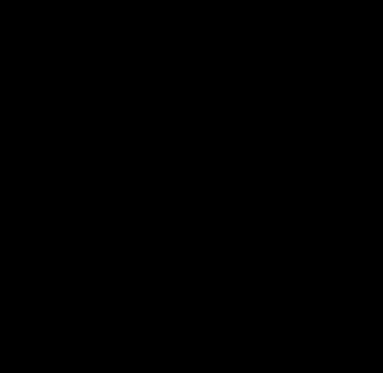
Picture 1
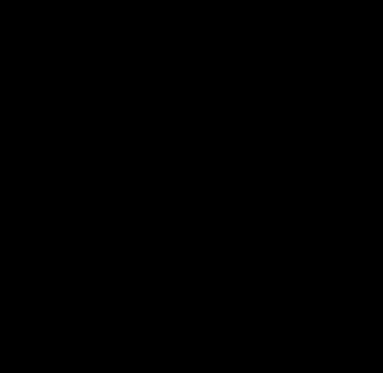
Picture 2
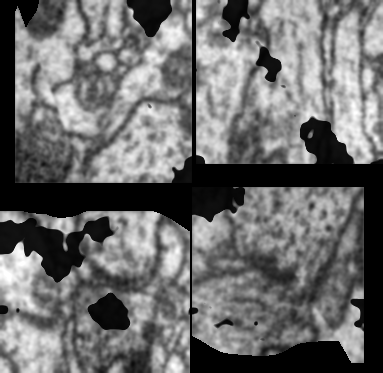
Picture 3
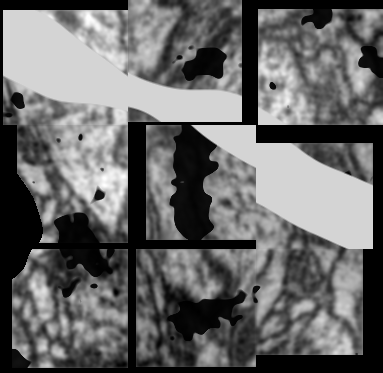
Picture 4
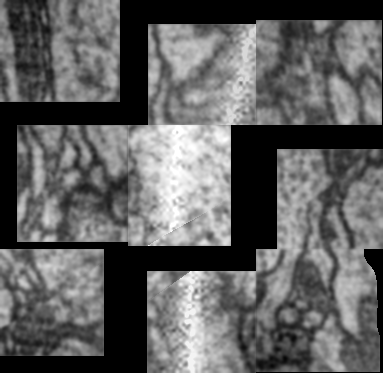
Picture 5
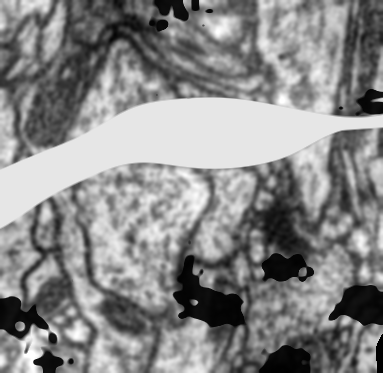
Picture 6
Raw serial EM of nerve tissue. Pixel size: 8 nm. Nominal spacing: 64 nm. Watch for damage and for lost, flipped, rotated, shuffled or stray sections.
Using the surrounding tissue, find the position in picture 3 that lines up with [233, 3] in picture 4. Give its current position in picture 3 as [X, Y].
[273, 283]

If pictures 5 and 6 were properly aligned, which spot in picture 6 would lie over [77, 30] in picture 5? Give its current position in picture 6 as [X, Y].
[317, 38]

